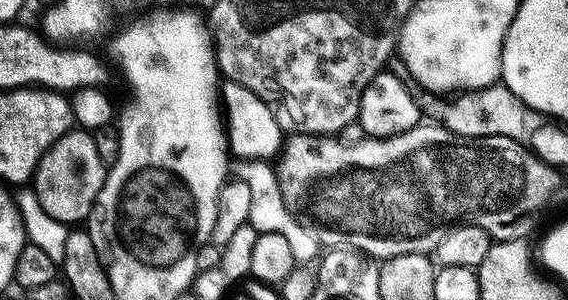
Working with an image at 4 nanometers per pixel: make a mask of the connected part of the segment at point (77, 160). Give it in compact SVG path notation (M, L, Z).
M73 127L44 152L32 172L30 189L50 219L62 222L65 227L72 227L83 222L92 212L98 191L102 191L104 186L105 172L106 167L98 155L98 149L94 147L92 133Z

